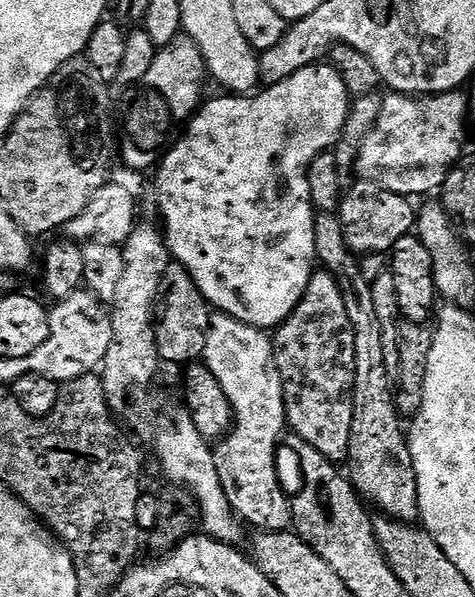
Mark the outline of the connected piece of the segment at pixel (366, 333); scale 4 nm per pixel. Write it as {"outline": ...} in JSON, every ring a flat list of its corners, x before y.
{"outline":[[318,213,314,222,314,252,318,263,330,272,338,282,344,299,345,310,348,311,349,322,353,325,354,336,354,408,352,433,349,440,347,469,349,479,362,499,377,506,382,515,403,523,416,521,419,515,419,491,417,490,415,454,410,448,402,419,396,410,393,378,385,366,384,340,381,322,378,321,377,310,374,309,374,299,371,283,365,280,361,272,356,253,345,242,344,230,334,213]]}

